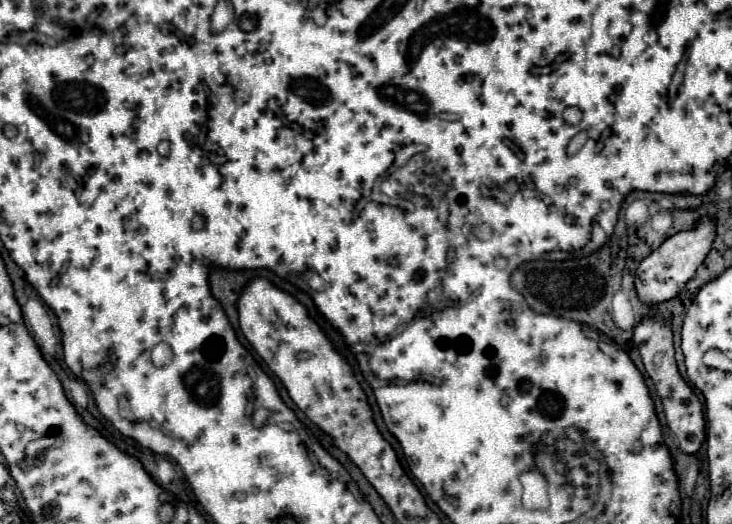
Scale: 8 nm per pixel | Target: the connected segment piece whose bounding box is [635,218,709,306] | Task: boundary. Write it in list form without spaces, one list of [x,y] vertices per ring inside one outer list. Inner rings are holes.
[[[701,218],[697,228],[689,232],[677,232],[675,236],[667,238],[639,264],[635,274],[635,290],[639,302],[647,306],[657,306],[679,296],[685,284],[695,276],[695,270],[703,264],[707,254],[709,254],[709,218]]]

